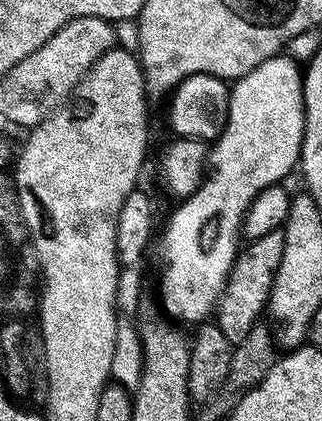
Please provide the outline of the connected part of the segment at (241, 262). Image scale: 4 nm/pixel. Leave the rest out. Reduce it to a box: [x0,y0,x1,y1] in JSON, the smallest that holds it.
[215,229,285,344]

